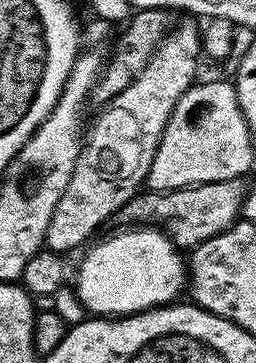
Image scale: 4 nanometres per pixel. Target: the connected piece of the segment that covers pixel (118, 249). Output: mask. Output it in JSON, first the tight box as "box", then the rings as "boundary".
{"box":[77,226,187,318],"boundary":[[[129,226],[121,231],[125,232],[117,232],[106,240],[98,239],[81,260],[81,269],[77,272],[77,296],[89,311],[86,313],[101,318],[120,318],[174,303],[180,297],[177,295],[181,291],[184,293],[187,288],[187,264],[182,253],[160,227]]]}

